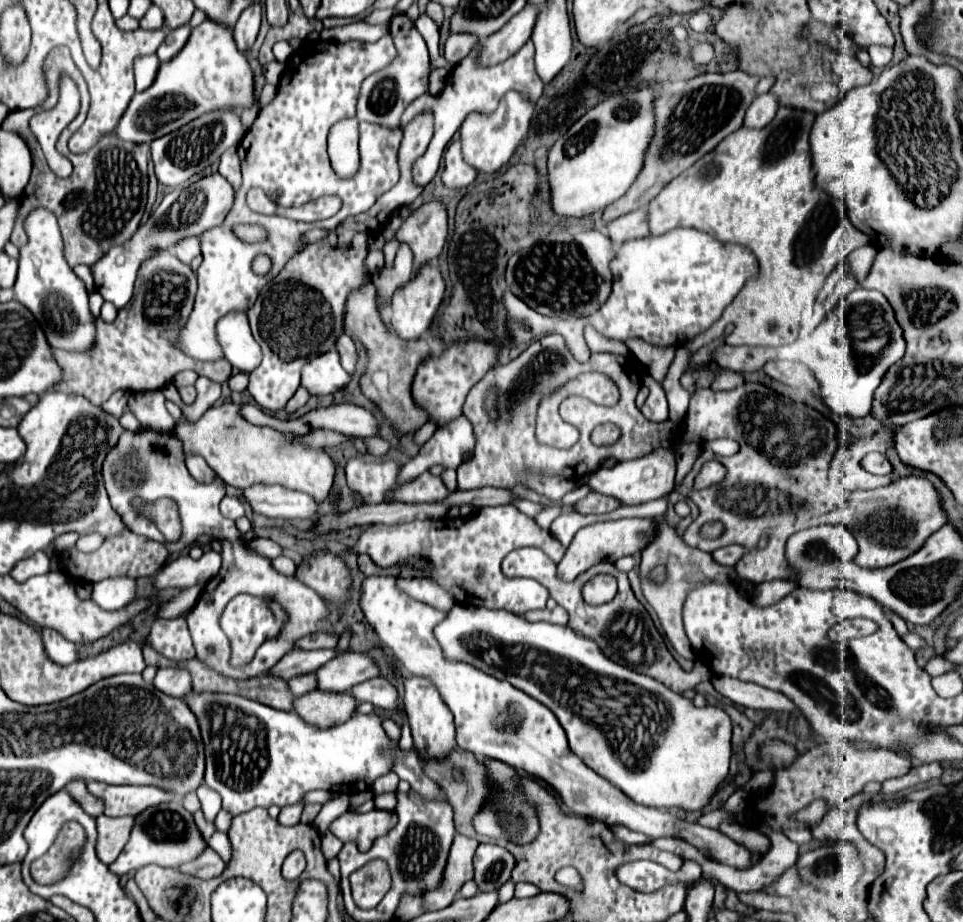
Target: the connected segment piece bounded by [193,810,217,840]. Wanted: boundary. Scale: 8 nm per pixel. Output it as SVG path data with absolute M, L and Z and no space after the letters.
M199 810L199 812L195 812L195 814L193 814L193 818L195 818L195 824L199 826L201 834L209 840L209 838L213 836L213 832L217 830L217 828L215 828L215 824L213 824L213 822L209 822L209 820L203 816L203 812L201 812L201 810Z

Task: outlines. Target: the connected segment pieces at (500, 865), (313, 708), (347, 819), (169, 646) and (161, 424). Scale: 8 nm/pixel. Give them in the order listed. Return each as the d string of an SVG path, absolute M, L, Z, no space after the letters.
M479 844L475 852L475 882L481 892L501 888L515 868L515 856L497 844Z
M307 692L295 700L295 712L309 724L331 728L347 722L357 710L357 700L349 692Z
M375 808L367 814L349 814L349 812L345 812L343 816L339 816L337 820L331 822L329 830L341 842L355 840L363 848L371 848L373 840L377 836L387 834L387 830L391 830L395 824L397 824L397 814L395 812Z
M185 618L155 620L145 640L149 640L157 652L161 652L171 660L187 660L195 656L195 648Z
M161 390L155 392L133 392L129 396L127 410L141 422L145 430L155 432L173 432L175 420L165 408L165 396Z

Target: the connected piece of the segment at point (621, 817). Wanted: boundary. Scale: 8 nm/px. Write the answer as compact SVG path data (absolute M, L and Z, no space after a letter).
M367 576L361 590L361 608L367 622L373 626L381 642L401 660L401 666L407 674L427 676L441 692L449 710L455 716L457 730L457 746L473 752L479 758L501 760L515 770L533 774L532 777L549 782L563 798L567 808L573 814L591 816L595 820L605 822L607 826L627 826L629 830L649 834L653 838L659 836L677 836L691 842L697 848L709 848L715 862L729 864L733 868L747 868L751 864L751 856L747 848L739 846L725 834L713 828L705 828L699 824L689 824L677 820L673 814L647 808L635 804L627 798L619 788L601 778L597 772L587 768L567 744L565 730L561 728L555 714L545 708L541 702L525 694L523 690L511 686L509 682L497 680L495 676L487 676L483 670L463 664L451 662L443 656L439 642L433 636L433 628L441 622L447 612L441 612L429 604L417 602L407 594L395 588L395 578L391 576Z

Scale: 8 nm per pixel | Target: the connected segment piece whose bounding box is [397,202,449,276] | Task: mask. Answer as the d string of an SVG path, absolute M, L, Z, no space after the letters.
M439 202L417 208L397 230L397 240L413 250L413 276L431 260L437 260L447 242L447 212Z

